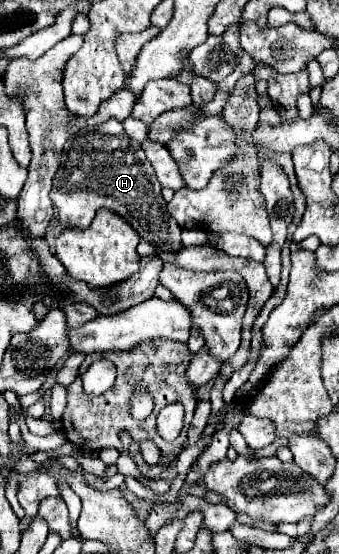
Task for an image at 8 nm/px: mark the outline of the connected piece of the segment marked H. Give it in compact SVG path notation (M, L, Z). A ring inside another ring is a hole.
M109 119L97 127L87 127L87 129L81 129L79 133L75 133L67 147L67 157L71 157L71 159L63 159L59 171L53 177L53 189L51 189L51 201L57 207L57 215L59 215L59 221L63 227L87 229L87 225L91 225L91 221L99 209L109 209L109 211L121 215L139 233L141 239L153 243L159 251L179 253L183 249L183 243L181 243L183 229L167 213L167 203L161 197L161 185L155 177L155 171L153 171L151 163L147 161L141 143L133 141L125 133L125 129L119 121Z

